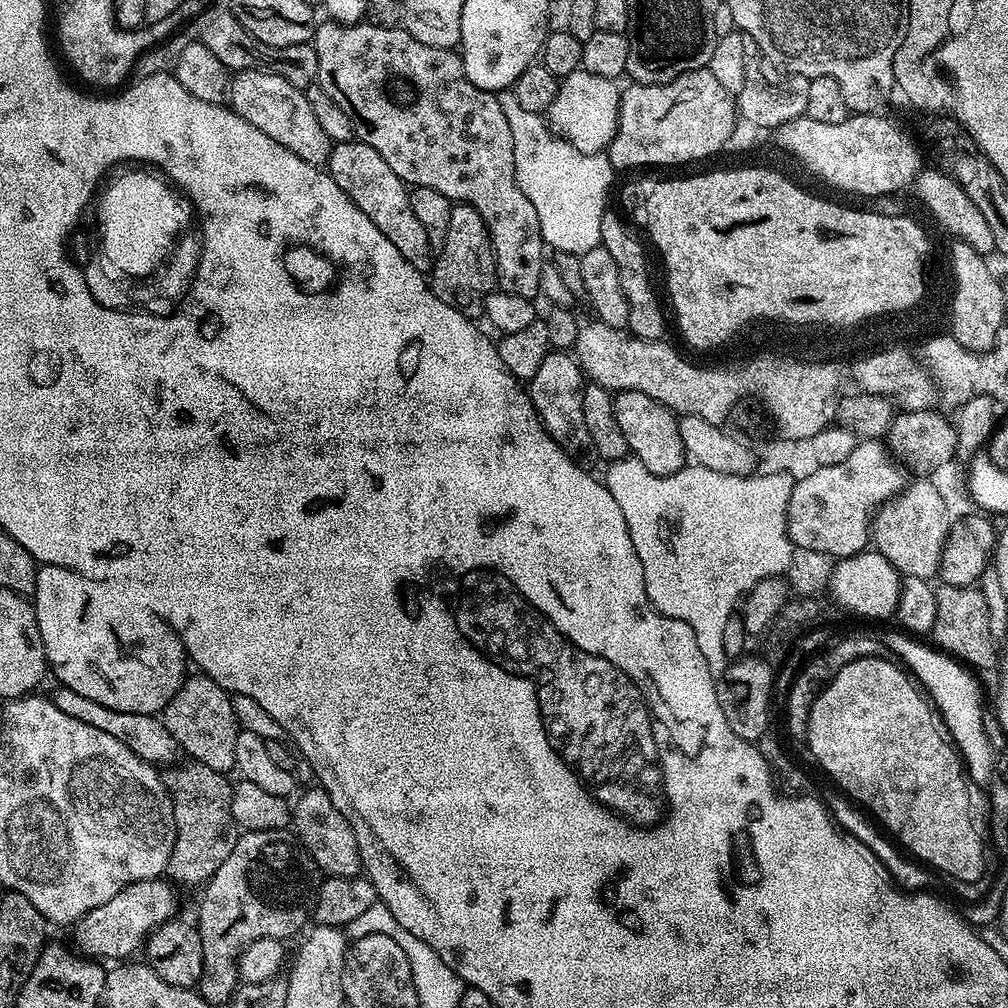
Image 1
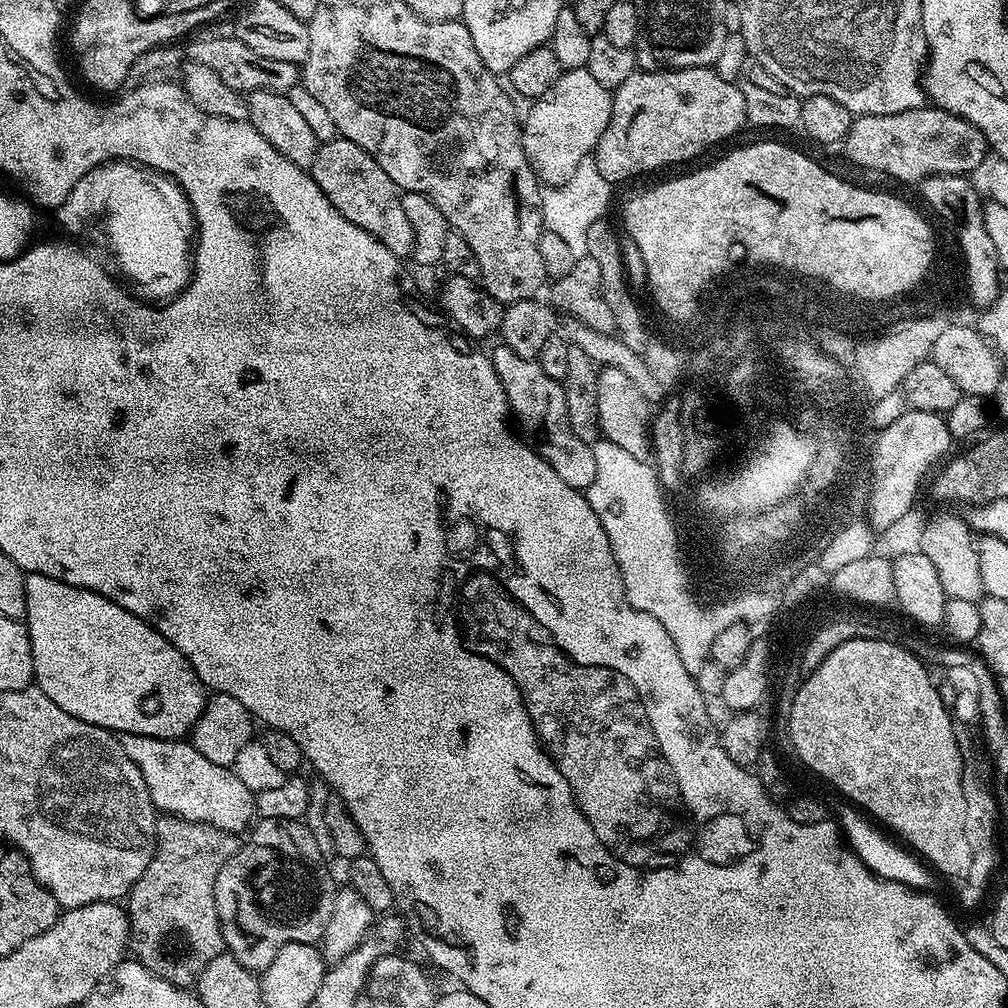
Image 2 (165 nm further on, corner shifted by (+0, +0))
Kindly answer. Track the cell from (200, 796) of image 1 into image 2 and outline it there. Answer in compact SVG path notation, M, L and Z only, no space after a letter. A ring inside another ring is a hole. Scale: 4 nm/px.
M157 815L156 849L150 858L150 866L146 866L142 878L134 882L126 897L130 952L142 967L166 982L188 988L195 985L200 971L211 960L226 951L214 902L214 882L218 870L238 854L241 843L237 833L218 830L213 824L195 824L177 816Z

